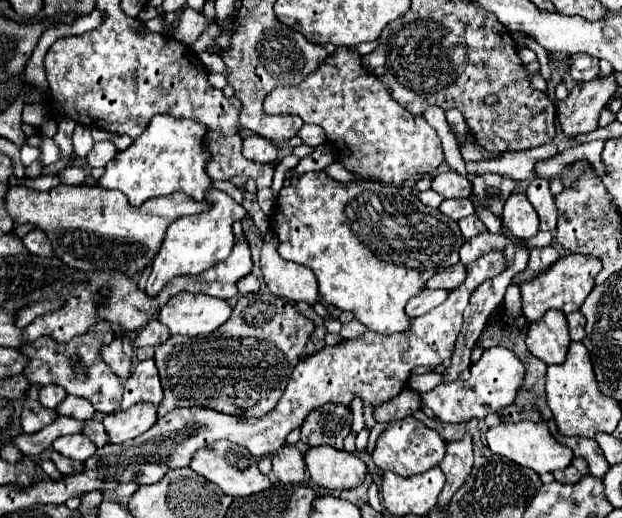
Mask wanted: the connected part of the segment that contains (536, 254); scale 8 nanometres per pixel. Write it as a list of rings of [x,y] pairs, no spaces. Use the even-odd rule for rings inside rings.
[[[534,247],[534,249],[530,249],[530,261],[528,261],[526,271],[518,273],[512,279],[512,283],[522,285],[522,283],[526,283],[530,279],[536,279],[538,273],[546,271],[548,267],[552,267],[556,263],[556,259],[560,259],[560,255],[558,255],[558,251],[554,247],[540,247],[540,249]]]

